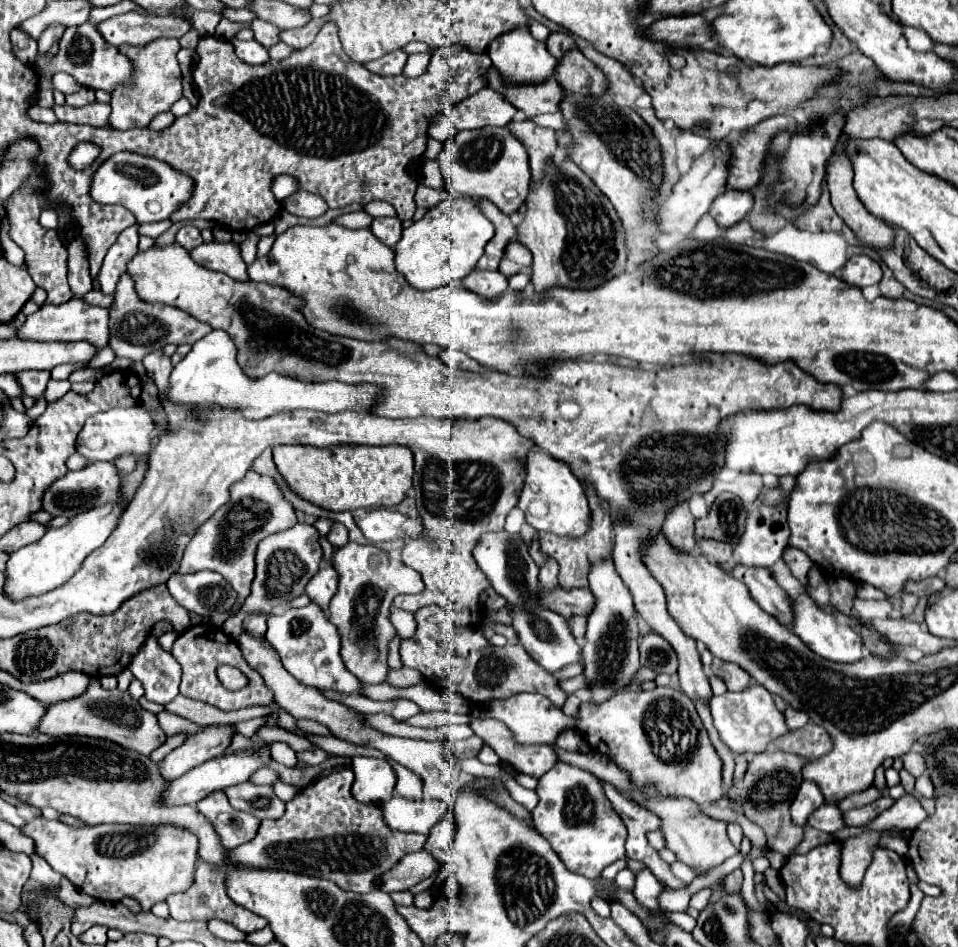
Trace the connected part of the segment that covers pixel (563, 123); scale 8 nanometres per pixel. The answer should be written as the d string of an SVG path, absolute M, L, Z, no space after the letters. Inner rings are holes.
M557 112L557 114L533 116L533 118L527 118L527 120L533 120L535 124L541 124L541 126L545 126L545 128L553 128L555 132L565 132L565 130L567 130L567 120L563 118L561 112Z

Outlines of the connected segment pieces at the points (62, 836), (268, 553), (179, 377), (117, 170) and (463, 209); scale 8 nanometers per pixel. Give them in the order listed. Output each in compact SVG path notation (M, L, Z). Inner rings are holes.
M39 816L21 832L35 840L35 852L43 856L55 872L69 878L79 890L95 900L119 902L129 896L135 898L143 910L149 910L155 902L185 892L195 876L197 838L187 828L177 828L173 824L99 824L71 828L61 820Z
M295 524L289 530L283 530L279 534L265 538L257 548L257 558L255 558L257 568L255 568L251 594L245 600L241 612L223 622L221 626L223 632L229 634L231 638L237 638L243 632L241 620L245 620L245 612L261 612L269 616L275 606L287 606L293 598L301 596L305 592L305 584L317 574L321 558L323 554L321 554L321 544L319 544L319 532L315 526Z
M213 330L197 344L193 344L191 352L173 368L171 372L171 390L169 396L173 402L193 404L197 410L205 410L207 406L235 406L243 410L245 418L265 418L273 416L281 410L309 408L321 412L341 412L341 410L357 410L369 412L377 402L379 388L373 384L339 384L339 382L301 382L281 374L267 374L261 380L251 380L243 374L235 360L235 344L223 330Z
M119 152L113 154L93 176L91 186L93 200L101 204L121 204L131 210L139 224L143 222L161 222L169 220L173 212L177 212L189 196L193 196L193 182L183 172L177 172L173 166L139 154Z
M447 198L431 208L425 218L403 230L401 240L393 248L395 266L415 290L433 290L469 274L483 256L483 248L493 238L493 234L495 228L491 220L487 220L471 200Z

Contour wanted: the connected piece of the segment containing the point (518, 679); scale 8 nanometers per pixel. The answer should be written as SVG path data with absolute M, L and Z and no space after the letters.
M437 606L417 610L415 620L415 638L401 642L401 660L403 666L419 670L429 684L457 692L475 704L505 700L519 692L537 692L547 696L557 708L563 708L567 692L561 690L559 680L545 672L521 644L507 644L505 648L491 646L479 628L463 628L459 632L435 630L435 626L445 626L445 612Z

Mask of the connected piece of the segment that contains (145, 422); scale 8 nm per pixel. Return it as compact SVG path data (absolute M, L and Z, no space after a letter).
M133 406L133 408L113 408L107 412L99 412L95 416L91 416L83 430L77 436L77 452L83 454L85 458L89 458L89 462L97 462L97 460L107 460L113 462L117 456L121 454L149 454L151 450L151 442L155 438L159 438L161 434L165 434L169 430L169 426L157 426L153 422L153 418L149 416L149 412L141 406Z

